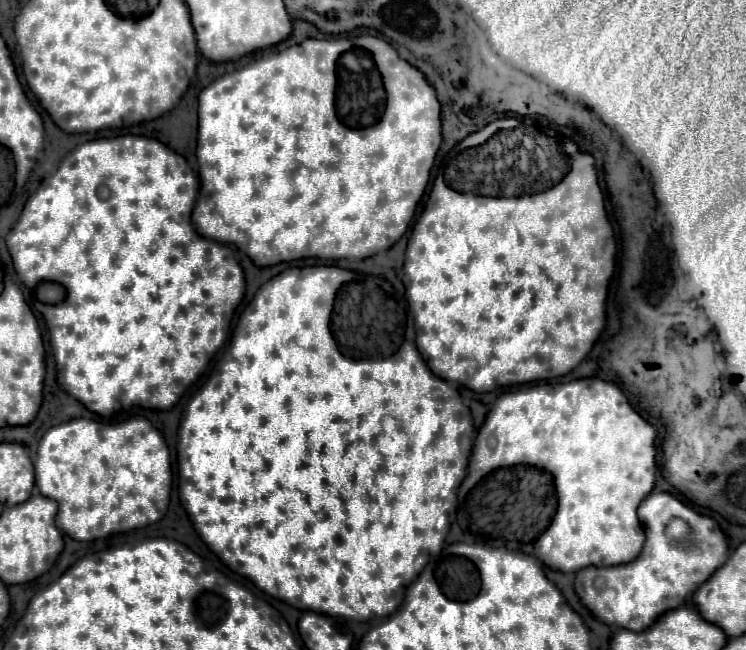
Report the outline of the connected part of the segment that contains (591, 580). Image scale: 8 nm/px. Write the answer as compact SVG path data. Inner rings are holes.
M668 492L648 494L638 508L638 516L646 528L646 542L640 556L620 566L582 568L576 574L574 582L576 594L596 618L634 632L646 630L650 622L656 622L658 616L686 602L690 592L694 594L698 586L704 584L728 558L728 542L718 522L710 516L698 514L694 508ZM672 516L680 516L682 520L688 520L688 524L692 524L696 540L694 546L674 546L666 538L666 526Z

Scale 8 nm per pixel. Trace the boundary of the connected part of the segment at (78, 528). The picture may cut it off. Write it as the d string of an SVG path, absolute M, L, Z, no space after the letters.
M144 416L122 422L76 418L48 430L38 446L36 486L58 502L56 526L74 540L144 528L164 516L172 492L168 446Z

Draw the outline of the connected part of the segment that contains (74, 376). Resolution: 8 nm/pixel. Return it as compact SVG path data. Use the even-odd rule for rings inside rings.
M130 134L114 136L114 138L100 138L100 140L92 140L92 142L78 146L72 156L64 158L62 164L64 166L60 166L58 172L54 174L56 184L38 190L26 202L18 224L6 236L6 244L12 254L12 260L14 260L14 268L28 290L34 291L34 286L40 282L46 282L46 280L58 282L66 288L66 300L62 304L50 305L34 302L32 305L44 316L46 326L50 330L50 340L52 340L56 368L58 368L58 382L64 386L64 390L70 396L74 396L90 412L96 412L100 416L112 416L120 410L132 408L132 406L158 408L158 410L172 408L180 400L184 390L204 372L210 358L227 341L230 320L234 316L236 306L244 298L246 282L244 282L242 266L234 258L234 248L214 242L214 240L208 242L208 238L204 238L196 232L196 228L192 226L190 214L192 214L194 200L198 194L198 186L200 186L198 176L188 166L184 156L176 154L174 150L170 150L166 144L162 144L158 140L144 138L144 136L130 136ZM168 340L172 340L176 346L168 348Z

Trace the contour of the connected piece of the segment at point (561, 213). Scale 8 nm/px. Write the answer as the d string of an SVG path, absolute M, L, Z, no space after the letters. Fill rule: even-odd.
M562 141L562 147L570 157L570 166L572 166L568 176L560 184L556 184L556 188L550 188L548 192L540 192L536 196L530 194L490 197L470 193L460 194L460 192L452 192L452 188L445 183L443 175L438 175L434 180L432 192L424 204L424 210L416 221L416 232L409 230L398 241L404 240L404 256L400 256L400 258L405 263L402 266L402 272L405 273L403 282L407 297L410 298L410 310L414 312L414 320L416 320L416 334L418 334L416 344L418 344L418 350L420 350L422 358L426 360L428 368L436 376L440 376L444 380L460 382L466 388L476 390L476 392L490 392L496 388L530 384L534 380L558 378L558 376L564 376L570 370L574 370L586 358L586 354L592 350L594 342L598 340L598 336L606 324L604 272L608 272L608 264L604 264L602 252L604 252L604 244L612 238L612 226L606 216L604 194L598 186L598 172L594 166L594 156L580 151L578 146L571 141Z

